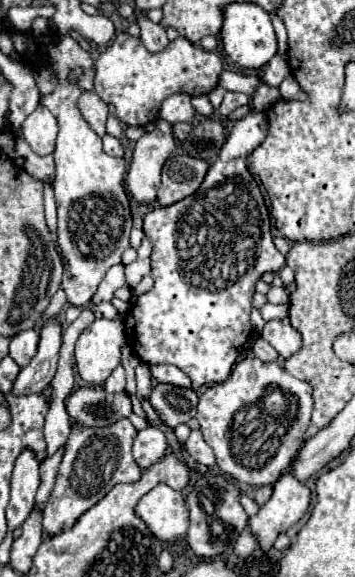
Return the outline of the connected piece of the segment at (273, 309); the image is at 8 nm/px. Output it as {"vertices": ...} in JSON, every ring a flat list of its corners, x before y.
{"vertices":[[267,303,267,305,261,309,261,315,263,315,263,319,265,319,265,321,287,317,287,315,289,315,289,303,283,303,283,305]]}

